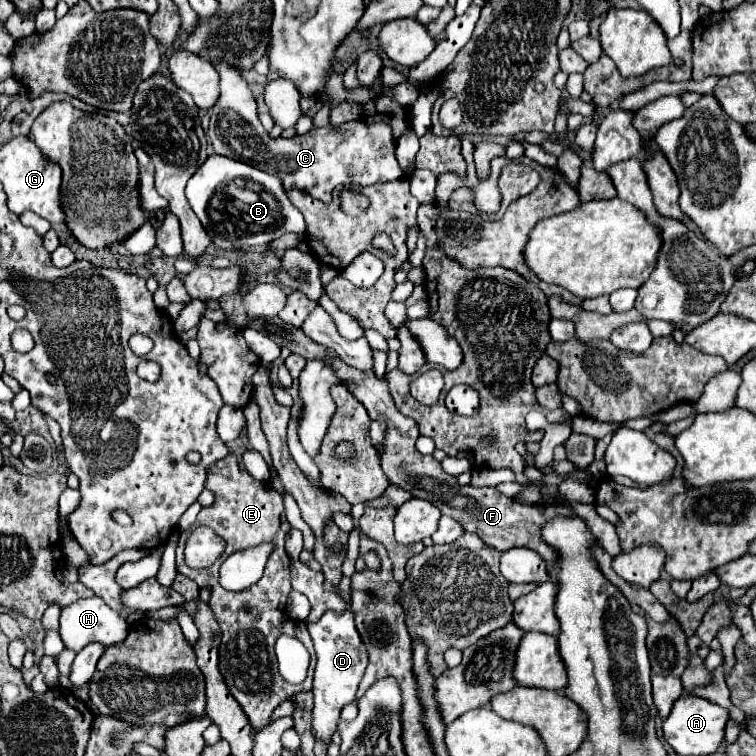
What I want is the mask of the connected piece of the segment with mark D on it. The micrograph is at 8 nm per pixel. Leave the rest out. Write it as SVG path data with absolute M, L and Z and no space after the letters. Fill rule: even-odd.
M343 576L339 583L341 599L347 603L345 611L325 611L325 615L317 621L307 625L315 653L317 653L317 667L313 679L313 737L331 745L331 737L337 731L341 709L355 701L355 693L363 679L363 671L367 667L367 649L363 647L363 639L355 627L355 615L351 615L351 580Z

